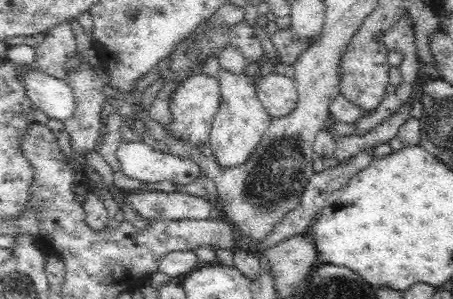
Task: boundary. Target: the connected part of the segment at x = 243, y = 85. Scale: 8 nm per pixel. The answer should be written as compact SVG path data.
M221 65L216 81L220 88L220 103L214 115L209 144L215 155L215 161L222 167L234 167L249 159L253 149L260 143L271 123L270 114L259 100L256 83L247 71L238 74L228 71Z

